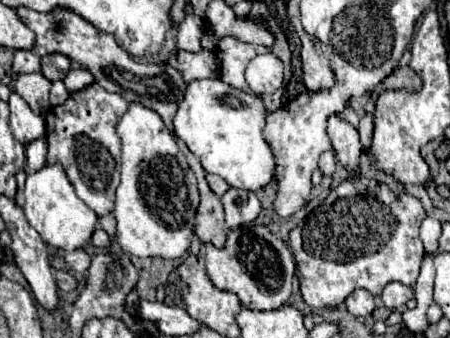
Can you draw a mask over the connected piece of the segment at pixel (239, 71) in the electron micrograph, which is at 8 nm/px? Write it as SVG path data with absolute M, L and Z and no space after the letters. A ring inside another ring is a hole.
M234 36L222 38L216 46L216 58L220 62L220 78L242 92L250 92L250 86L244 80L244 70L258 52L260 46L238 42L238 38Z

